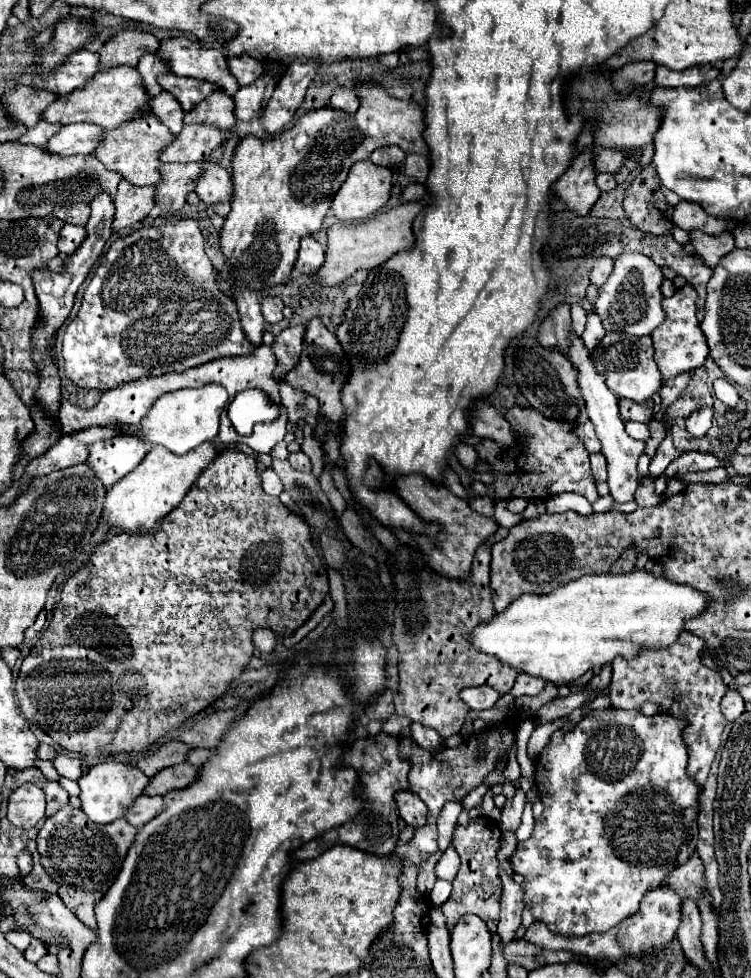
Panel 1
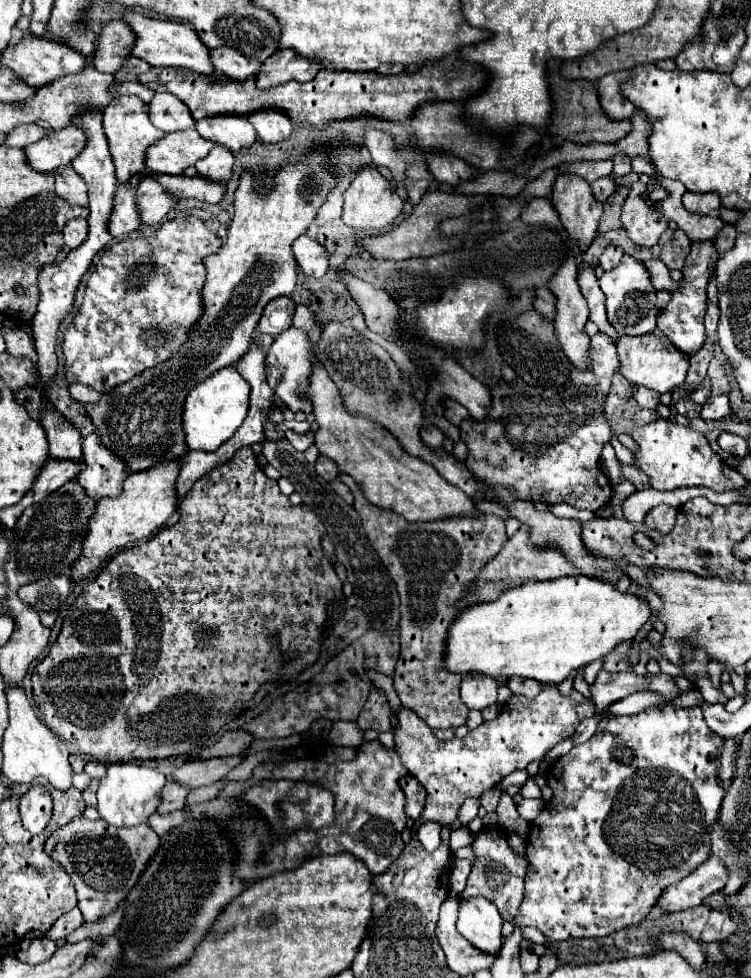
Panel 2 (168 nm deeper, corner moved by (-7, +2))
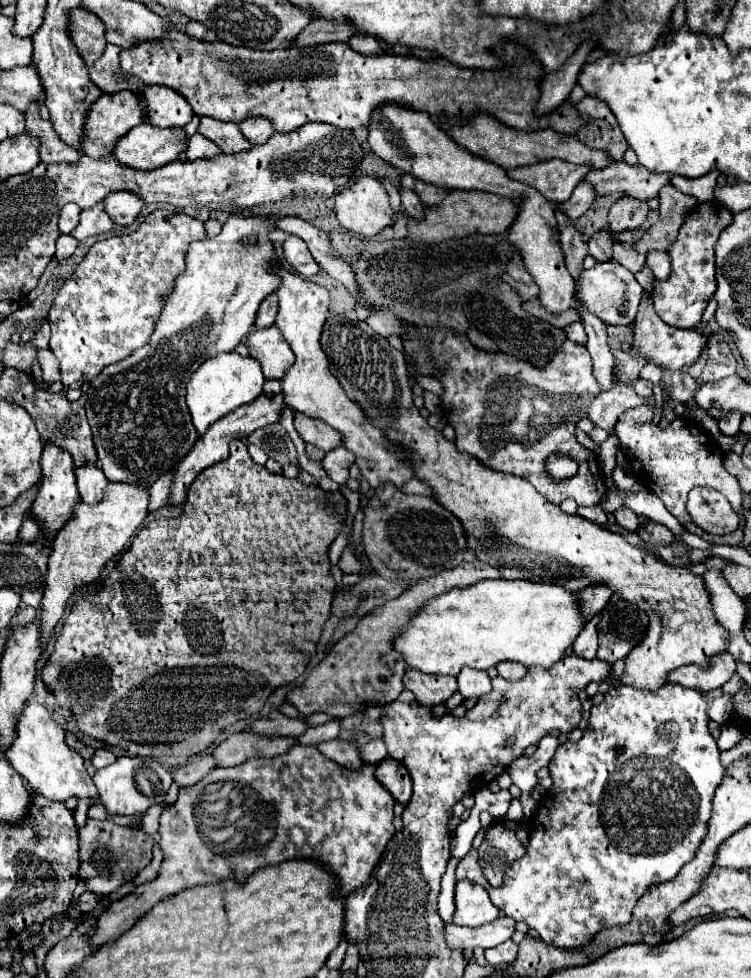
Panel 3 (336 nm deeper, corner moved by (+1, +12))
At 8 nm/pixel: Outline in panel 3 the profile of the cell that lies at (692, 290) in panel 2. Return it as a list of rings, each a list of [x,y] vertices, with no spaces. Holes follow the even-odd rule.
[[[717,199],[701,203],[687,213],[687,219],[681,225],[677,241],[667,249],[671,257],[671,273],[667,281],[655,281],[653,291],[651,291],[655,311],[667,325],[681,327],[681,329],[695,329],[701,323],[703,311],[709,299],[717,291],[713,247],[717,243],[719,233],[731,221],[733,221],[733,213],[727,207],[723,207]]]

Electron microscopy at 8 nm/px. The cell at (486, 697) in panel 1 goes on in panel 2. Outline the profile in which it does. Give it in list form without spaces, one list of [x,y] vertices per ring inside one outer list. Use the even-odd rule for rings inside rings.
[[[487,675],[465,677],[461,683],[461,699],[469,709],[483,711],[485,707],[497,703],[497,681]]]

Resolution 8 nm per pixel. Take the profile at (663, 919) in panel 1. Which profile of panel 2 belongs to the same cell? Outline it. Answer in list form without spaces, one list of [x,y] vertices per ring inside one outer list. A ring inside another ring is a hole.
[[[709,857],[703,865],[691,871],[685,879],[663,889],[655,907],[667,913],[697,907],[703,903],[705,897],[721,891],[725,883],[727,883],[725,865],[717,857]]]

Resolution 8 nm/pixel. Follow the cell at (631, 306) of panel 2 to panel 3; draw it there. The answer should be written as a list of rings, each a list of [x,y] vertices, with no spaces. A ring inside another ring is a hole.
[[[615,261],[597,263],[595,267],[585,269],[579,275],[577,287],[575,287],[575,299],[581,301],[587,311],[595,313],[601,321],[605,321],[609,325],[631,325],[637,315],[641,293],[643,293],[643,289],[637,283],[635,275]]]

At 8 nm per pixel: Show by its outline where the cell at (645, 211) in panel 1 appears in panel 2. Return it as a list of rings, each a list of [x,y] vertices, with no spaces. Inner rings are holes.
[[[643,181],[631,185],[631,191],[623,205],[621,223],[629,239],[643,247],[653,247],[669,227],[663,213],[655,211],[651,201],[647,201],[647,185]]]

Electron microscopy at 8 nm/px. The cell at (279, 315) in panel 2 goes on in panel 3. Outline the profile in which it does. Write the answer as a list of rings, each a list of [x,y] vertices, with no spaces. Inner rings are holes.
[[[271,293],[259,307],[257,311],[257,321],[255,321],[255,327],[257,329],[263,329],[263,327],[271,327],[275,323],[275,315],[277,315],[277,303],[275,303],[277,295]]]

